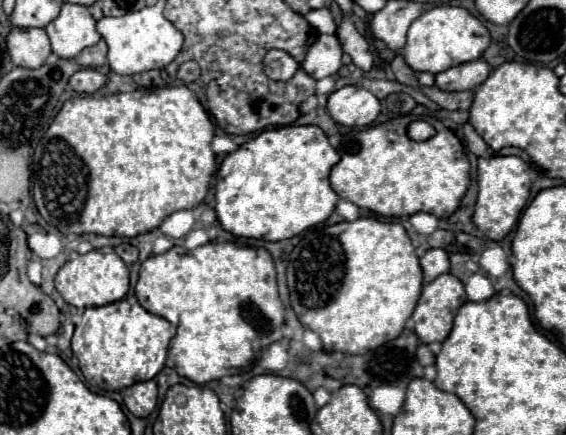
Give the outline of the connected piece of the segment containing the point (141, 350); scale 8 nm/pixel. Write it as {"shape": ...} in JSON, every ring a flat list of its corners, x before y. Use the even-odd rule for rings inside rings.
{"shape":[[125,299,103,305,103,307,89,307,85,309,81,323,75,327,75,335,71,339,71,349,79,359,79,369,89,385,99,387,103,391,119,391,137,381,153,379,165,365,167,359,167,345,175,335,173,325,149,311,145,311,139,303,129,305]]}

